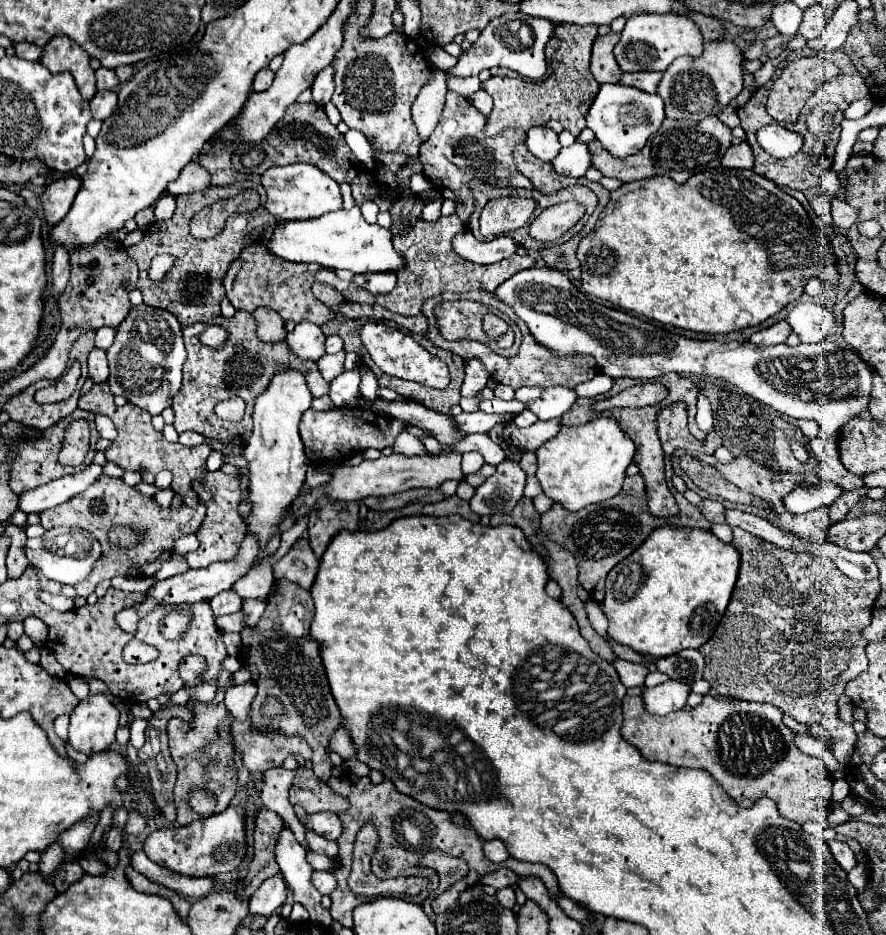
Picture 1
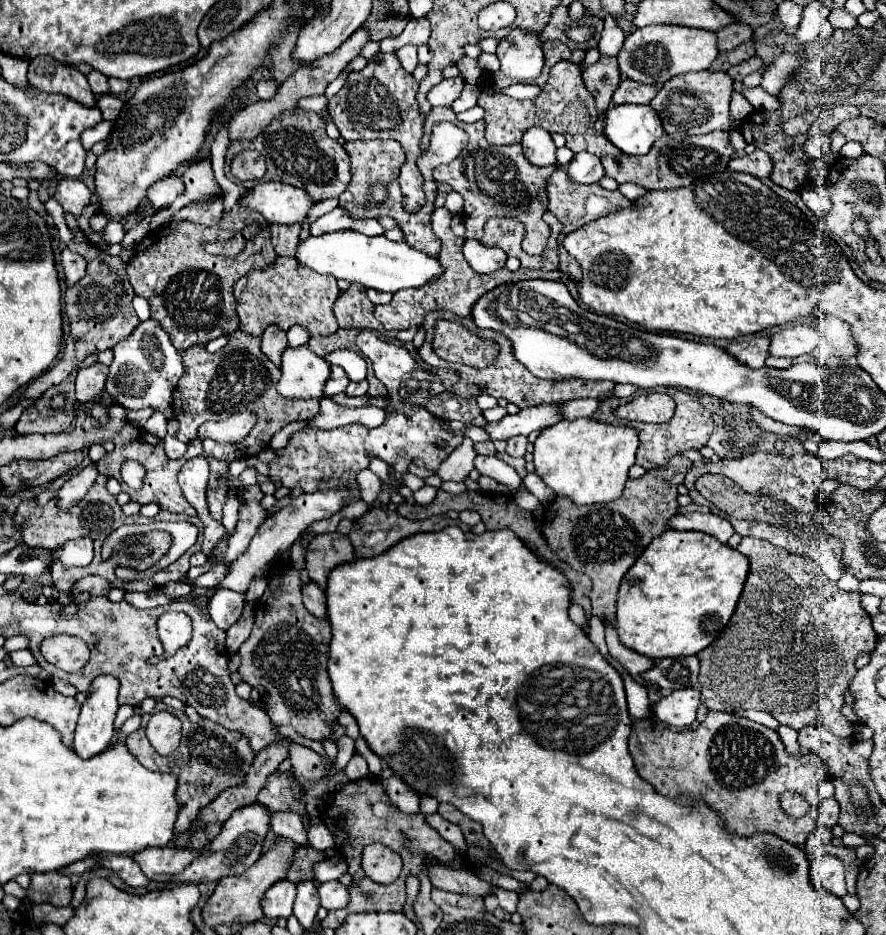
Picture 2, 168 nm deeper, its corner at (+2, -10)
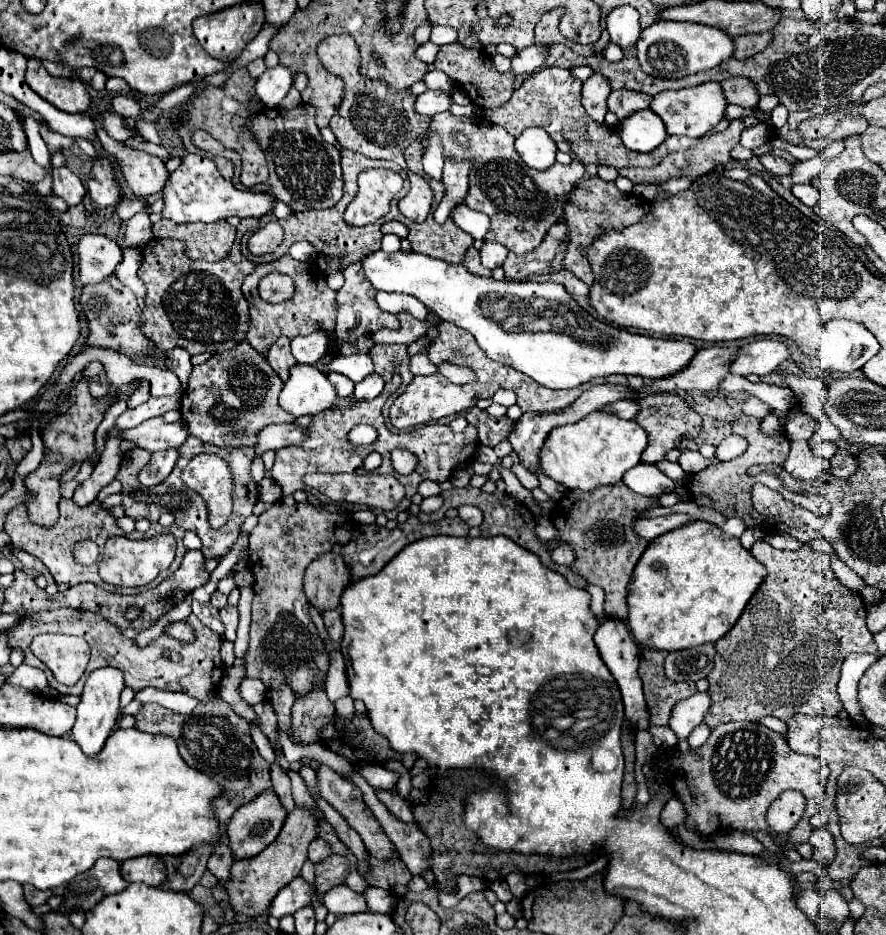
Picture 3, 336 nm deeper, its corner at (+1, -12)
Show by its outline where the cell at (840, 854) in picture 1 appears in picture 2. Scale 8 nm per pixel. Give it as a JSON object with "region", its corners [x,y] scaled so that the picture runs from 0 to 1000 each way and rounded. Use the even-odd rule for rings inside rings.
{"region":[[[931,916],[924,922],[918,922],[915,924],[915,939],[920,945],[924,945],[927,952],[938,952],[947,960],[951,956],[956,956],[951,922],[942,916]]]}

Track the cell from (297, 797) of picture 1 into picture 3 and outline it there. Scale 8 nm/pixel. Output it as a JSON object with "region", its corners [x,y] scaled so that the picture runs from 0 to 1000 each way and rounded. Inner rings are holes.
{"region":[[[248,747],[235,753],[223,753],[217,764],[196,764],[181,753],[160,753],[158,761],[153,764],[153,779],[172,785],[185,783],[187,787],[194,787],[201,794],[203,809],[212,817],[217,817],[226,826],[233,826],[235,830],[239,830],[239,834],[253,841],[255,847],[246,856],[242,856],[244,875],[251,881],[255,881],[266,868],[266,853],[269,862],[273,862],[307,841],[302,830],[302,815],[291,806],[291,800],[287,798],[287,791],[282,787],[280,772],[264,764],[262,757]]]}

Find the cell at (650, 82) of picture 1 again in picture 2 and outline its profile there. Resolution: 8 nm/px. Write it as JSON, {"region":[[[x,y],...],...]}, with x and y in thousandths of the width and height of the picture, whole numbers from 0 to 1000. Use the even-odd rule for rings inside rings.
{"region":[[[703,86],[692,101],[692,111],[733,111],[739,101],[739,92],[721,90],[717,86]]]}

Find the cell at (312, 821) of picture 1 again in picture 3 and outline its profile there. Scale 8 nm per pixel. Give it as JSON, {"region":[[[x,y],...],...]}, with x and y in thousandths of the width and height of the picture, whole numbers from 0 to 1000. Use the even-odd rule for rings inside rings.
{"region":[[[357,896],[348,907],[348,918],[350,918],[352,924],[359,924],[359,922],[368,920],[372,913],[375,913],[372,903],[368,898],[363,898],[363,896]]]}

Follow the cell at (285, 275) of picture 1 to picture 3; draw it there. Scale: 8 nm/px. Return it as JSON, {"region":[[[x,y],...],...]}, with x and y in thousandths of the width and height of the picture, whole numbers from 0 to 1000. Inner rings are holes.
{"region":[[[325,272],[302,280],[302,282],[291,282],[289,289],[284,293],[280,293],[275,297],[273,304],[273,312],[282,325],[282,353],[280,353],[280,368],[284,372],[289,372],[289,376],[293,376],[296,381],[302,379],[305,370],[316,361],[334,361],[334,359],[345,359],[352,355],[372,355],[377,351],[377,342],[379,342],[379,312],[372,310],[368,306],[366,293],[350,280],[336,280],[332,276],[327,276]],[[305,291],[318,291],[325,293],[332,299],[334,312],[327,321],[318,323],[318,325],[302,325],[291,317],[291,302],[296,295],[305,293]]]}

